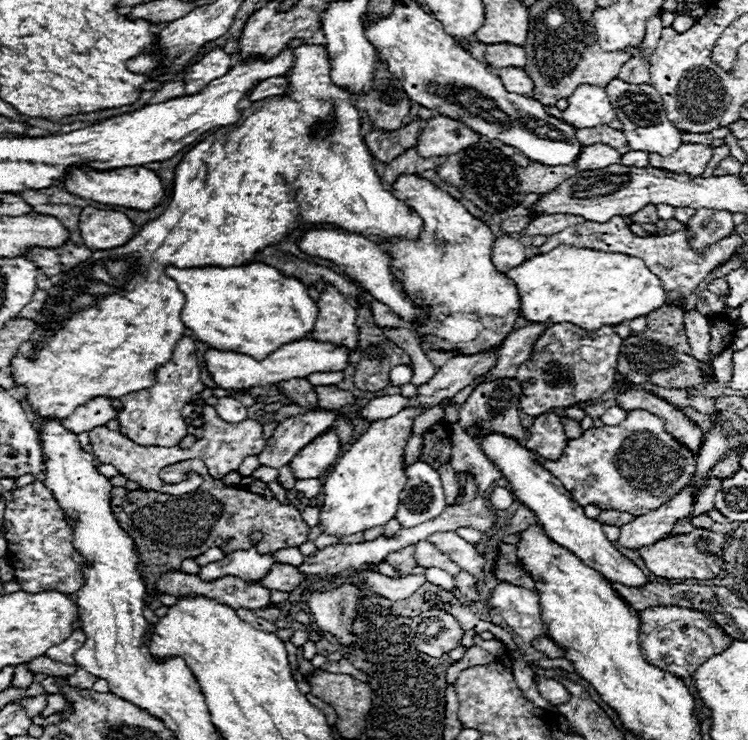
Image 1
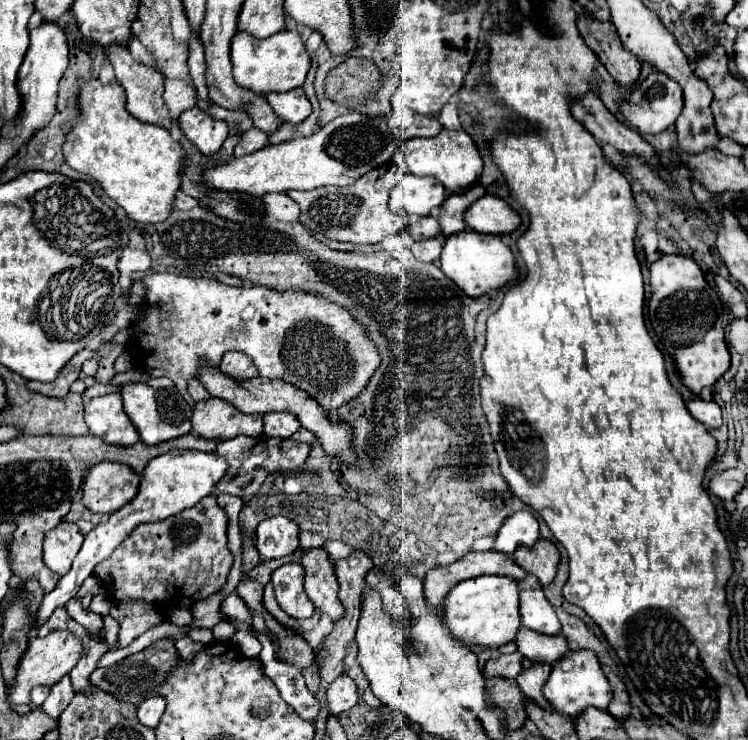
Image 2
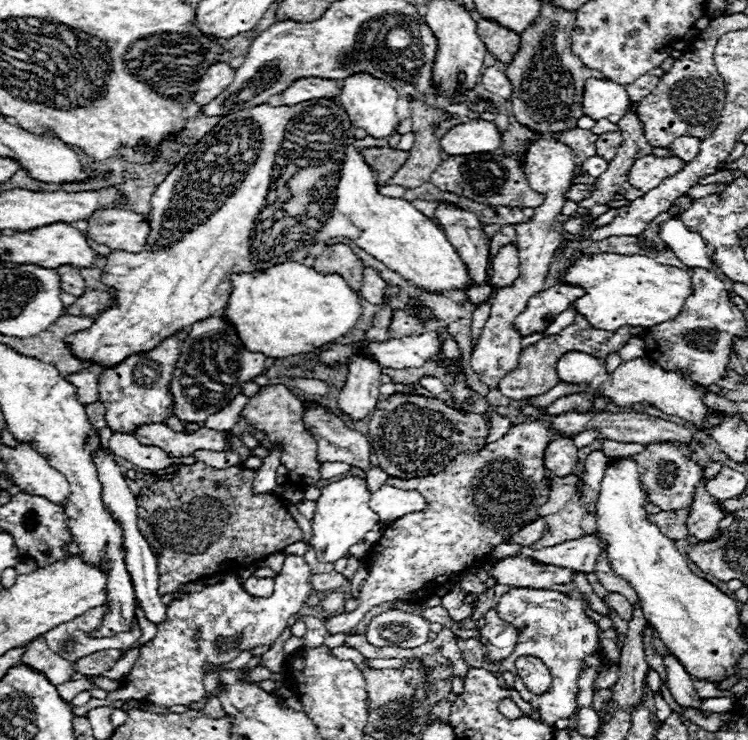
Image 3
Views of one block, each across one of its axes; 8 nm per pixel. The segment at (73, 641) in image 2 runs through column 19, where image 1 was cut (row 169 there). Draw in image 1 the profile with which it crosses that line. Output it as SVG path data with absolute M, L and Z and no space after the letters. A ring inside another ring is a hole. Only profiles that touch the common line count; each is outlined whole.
M680 144L672 154L660 156L650 154L650 166L668 168L672 172L688 172L690 176L700 176L714 154L712 146L706 144Z

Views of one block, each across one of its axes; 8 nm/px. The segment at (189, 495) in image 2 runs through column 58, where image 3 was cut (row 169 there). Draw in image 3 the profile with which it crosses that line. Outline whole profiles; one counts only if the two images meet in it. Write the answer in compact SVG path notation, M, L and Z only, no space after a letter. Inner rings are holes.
M592 156L582 164L582 172L586 172L592 178L598 178L606 170L608 170L608 162L604 158L600 158L600 156Z

